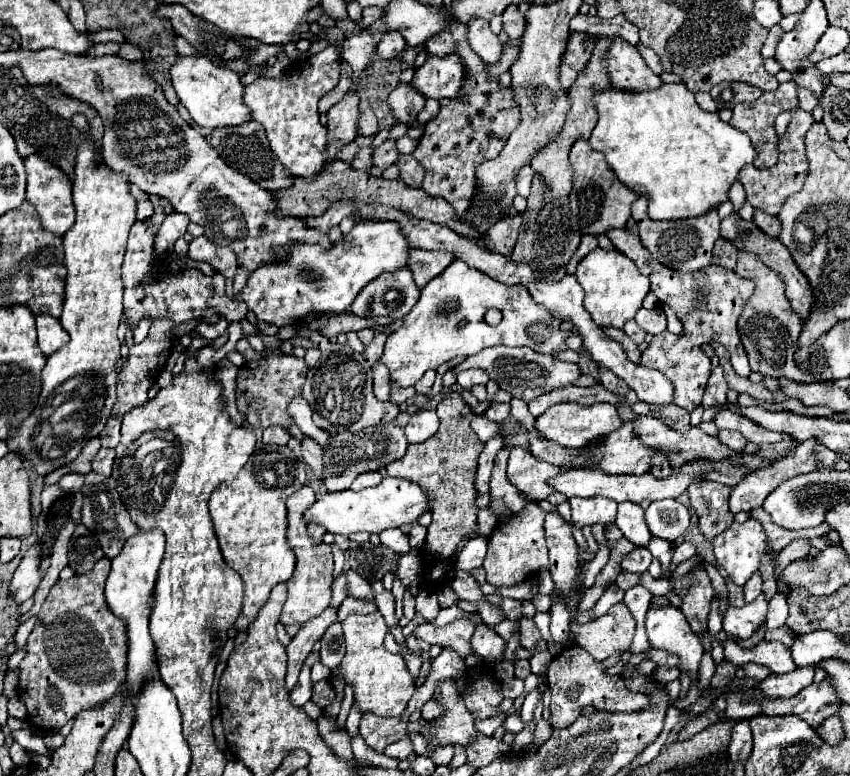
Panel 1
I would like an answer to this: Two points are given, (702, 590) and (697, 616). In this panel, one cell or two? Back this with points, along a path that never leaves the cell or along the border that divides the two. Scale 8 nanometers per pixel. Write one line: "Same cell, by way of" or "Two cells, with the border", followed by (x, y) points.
Same cell, by way of (700, 604)

